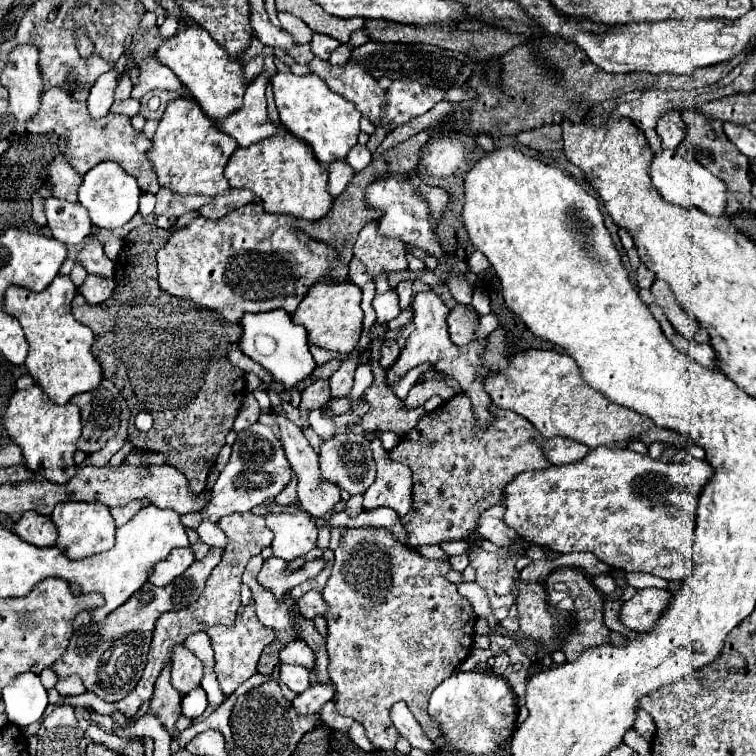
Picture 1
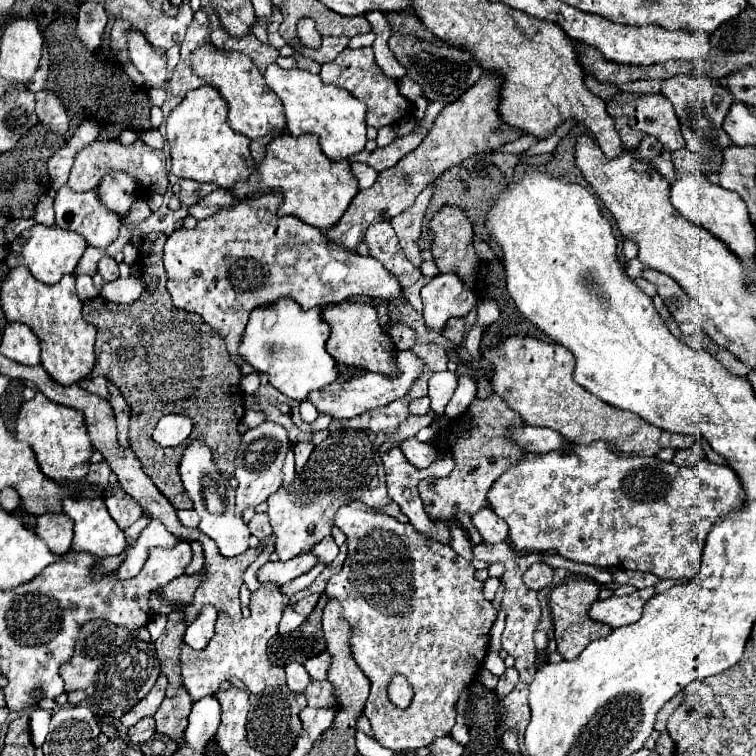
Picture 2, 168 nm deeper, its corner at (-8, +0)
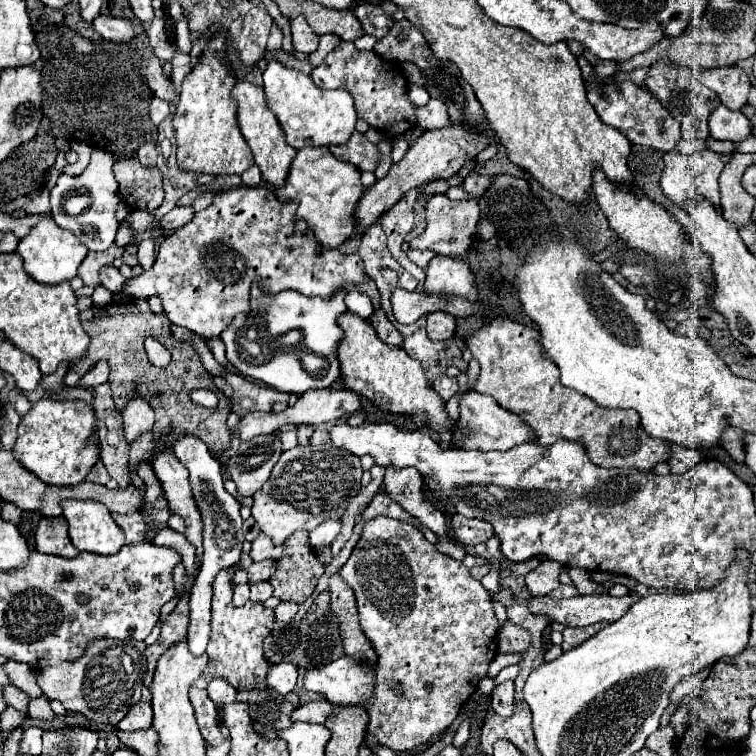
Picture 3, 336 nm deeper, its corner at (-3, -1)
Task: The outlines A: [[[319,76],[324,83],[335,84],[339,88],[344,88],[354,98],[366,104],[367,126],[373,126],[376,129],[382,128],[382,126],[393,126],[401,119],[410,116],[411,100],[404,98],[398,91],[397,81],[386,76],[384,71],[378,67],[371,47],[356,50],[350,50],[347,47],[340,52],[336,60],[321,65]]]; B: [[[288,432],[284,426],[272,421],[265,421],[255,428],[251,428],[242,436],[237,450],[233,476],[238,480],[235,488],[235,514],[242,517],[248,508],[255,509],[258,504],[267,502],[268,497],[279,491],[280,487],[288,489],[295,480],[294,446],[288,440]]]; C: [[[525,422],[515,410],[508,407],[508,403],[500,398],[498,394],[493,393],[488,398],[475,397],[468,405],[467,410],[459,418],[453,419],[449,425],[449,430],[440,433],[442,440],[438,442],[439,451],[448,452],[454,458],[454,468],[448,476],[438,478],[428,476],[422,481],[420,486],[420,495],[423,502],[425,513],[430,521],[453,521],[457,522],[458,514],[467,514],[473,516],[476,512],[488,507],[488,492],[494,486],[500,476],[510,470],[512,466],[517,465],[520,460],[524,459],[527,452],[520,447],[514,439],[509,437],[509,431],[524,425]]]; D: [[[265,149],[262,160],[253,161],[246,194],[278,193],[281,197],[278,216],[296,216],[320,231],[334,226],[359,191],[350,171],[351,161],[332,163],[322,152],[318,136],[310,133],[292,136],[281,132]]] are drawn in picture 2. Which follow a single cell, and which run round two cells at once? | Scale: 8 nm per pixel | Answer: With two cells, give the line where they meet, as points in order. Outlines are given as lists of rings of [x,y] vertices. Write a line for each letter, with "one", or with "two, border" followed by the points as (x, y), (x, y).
A: one
B: two, border (291, 445), (281, 466), (282, 486)
C: one
D: one

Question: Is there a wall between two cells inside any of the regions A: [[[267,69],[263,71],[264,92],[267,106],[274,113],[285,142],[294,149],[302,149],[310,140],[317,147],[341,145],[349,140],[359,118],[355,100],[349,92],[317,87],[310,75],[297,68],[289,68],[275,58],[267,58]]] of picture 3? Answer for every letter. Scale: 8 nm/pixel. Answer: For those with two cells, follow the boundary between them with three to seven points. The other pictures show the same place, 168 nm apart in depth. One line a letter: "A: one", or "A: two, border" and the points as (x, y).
A: one

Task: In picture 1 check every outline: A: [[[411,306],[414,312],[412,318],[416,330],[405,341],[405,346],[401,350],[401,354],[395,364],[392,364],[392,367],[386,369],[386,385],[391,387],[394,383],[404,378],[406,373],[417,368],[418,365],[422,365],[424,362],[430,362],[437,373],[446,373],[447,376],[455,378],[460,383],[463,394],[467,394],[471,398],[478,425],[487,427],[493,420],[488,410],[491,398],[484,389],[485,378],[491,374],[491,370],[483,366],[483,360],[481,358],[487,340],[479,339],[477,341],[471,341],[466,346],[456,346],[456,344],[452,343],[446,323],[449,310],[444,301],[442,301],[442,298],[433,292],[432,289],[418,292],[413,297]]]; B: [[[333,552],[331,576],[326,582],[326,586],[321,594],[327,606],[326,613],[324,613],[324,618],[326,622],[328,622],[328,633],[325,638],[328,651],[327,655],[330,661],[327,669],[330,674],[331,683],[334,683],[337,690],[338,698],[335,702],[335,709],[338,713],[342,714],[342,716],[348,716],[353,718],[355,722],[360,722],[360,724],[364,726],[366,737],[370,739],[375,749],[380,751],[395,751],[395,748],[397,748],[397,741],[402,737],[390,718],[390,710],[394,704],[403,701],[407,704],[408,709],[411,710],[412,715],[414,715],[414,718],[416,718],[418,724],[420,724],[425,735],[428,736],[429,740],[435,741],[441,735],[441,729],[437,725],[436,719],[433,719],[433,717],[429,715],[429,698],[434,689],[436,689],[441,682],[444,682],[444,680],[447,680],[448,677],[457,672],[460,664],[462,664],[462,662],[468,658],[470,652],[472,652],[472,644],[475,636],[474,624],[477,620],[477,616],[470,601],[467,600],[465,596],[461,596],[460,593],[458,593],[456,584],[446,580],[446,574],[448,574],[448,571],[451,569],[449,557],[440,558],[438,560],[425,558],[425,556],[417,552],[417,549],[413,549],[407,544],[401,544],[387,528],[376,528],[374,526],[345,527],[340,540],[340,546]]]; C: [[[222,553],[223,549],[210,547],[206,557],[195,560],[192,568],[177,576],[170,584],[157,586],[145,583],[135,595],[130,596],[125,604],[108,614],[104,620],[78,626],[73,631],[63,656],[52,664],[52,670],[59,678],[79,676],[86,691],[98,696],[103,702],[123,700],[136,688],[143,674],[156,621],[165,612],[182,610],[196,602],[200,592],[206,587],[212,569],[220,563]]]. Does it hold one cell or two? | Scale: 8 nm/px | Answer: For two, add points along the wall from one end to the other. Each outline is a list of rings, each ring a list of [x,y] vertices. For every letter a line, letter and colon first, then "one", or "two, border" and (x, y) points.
A: one
B: one
C: one

